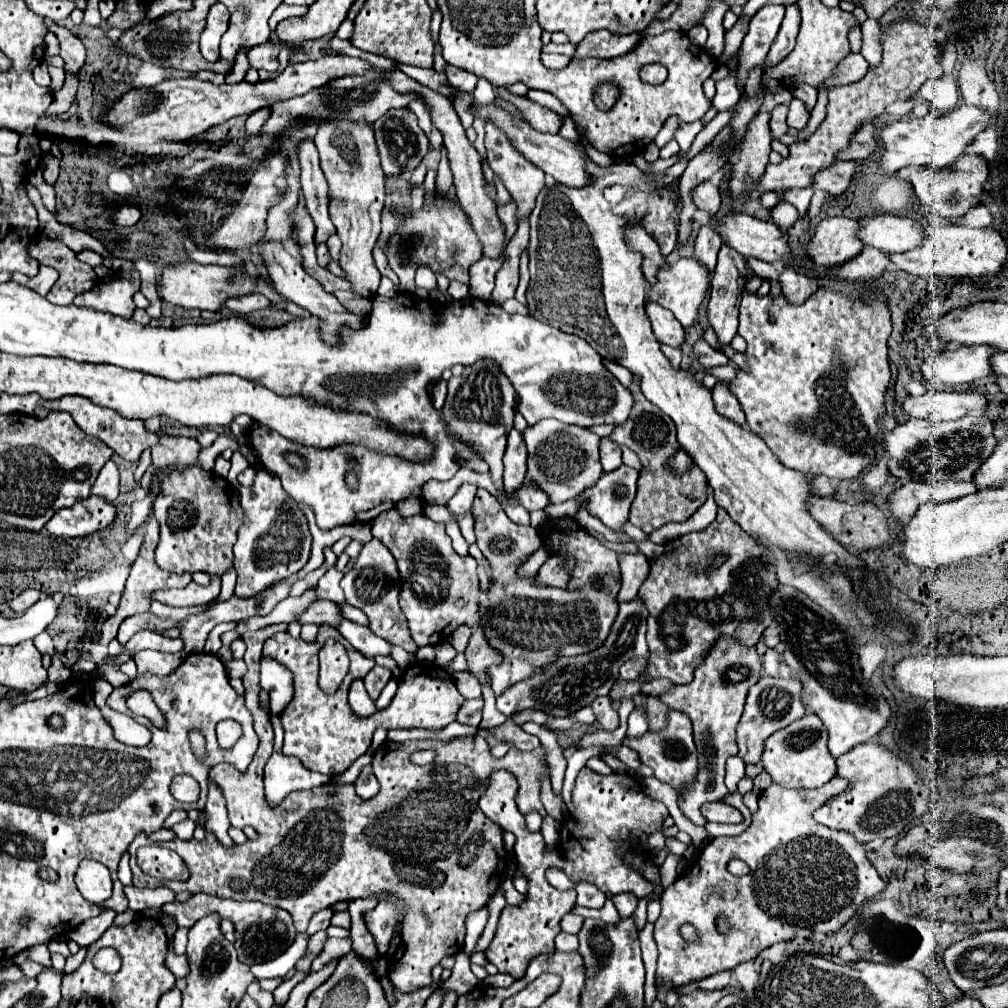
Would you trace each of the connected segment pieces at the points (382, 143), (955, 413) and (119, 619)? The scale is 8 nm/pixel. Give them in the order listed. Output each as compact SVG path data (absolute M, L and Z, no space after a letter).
M407 109L389 111L383 119L373 123L373 131L375 131L377 151L379 151L379 157L381 157L381 167L383 167L387 177L397 177L401 173L411 173L421 163L421 159L427 155L427 149L429 149L427 137L423 135L421 127L417 125L415 115Z
M927 391L921 397L907 397L903 401L903 411L915 419L929 419L929 421L951 421L963 417L967 411L977 409L985 413L987 399L979 391Z
M151 517L151 519L149 519L149 525L147 525L145 541L141 543L139 557L137 557L137 561L133 563L131 573L129 573L129 577L127 577L127 585L125 585L121 603L119 603L119 607L117 607L117 613L115 613L113 617L109 617L109 619L103 623L103 629L101 629L101 635L99 635L99 643L101 643L101 645L109 645L109 643L117 637L117 629L119 629L119 625L121 625L127 617L149 611L149 605L151 605L151 603L149 603L149 595L151 595L151 591L157 591L157 589L181 589L191 582L191 575L189 575L189 573L177 574L171 571L165 571L165 569L161 569L161 567L155 563L155 547L157 547L157 543L159 543L159 523L155 521L155 517Z

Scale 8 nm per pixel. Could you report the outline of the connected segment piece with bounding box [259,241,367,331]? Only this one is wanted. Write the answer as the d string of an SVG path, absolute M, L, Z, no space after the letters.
M267 241L259 247L259 255L263 257L263 265L267 267L267 273L269 273L269 279L275 287L277 293L281 293L285 299L293 301L295 305L307 309L313 317L319 317L325 325L341 325L345 321L345 327L349 329L363 329L367 325L367 317L359 317L359 315L351 315L349 311L345 311L345 307L341 307L337 303L337 299L331 295L331 293L325 293L323 287L313 279L309 277L303 267L299 267L299 259L291 257L285 247L281 245L281 241Z

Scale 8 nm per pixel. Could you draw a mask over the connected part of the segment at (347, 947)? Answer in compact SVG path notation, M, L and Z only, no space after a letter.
M327 939L323 951L313 959L311 971L319 971L331 959L341 959L347 951L351 951L351 939Z

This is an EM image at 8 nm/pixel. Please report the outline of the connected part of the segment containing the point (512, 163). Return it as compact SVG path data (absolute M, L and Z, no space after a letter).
M489 123L485 125L485 147L487 147L487 163L493 169L493 173L497 173L503 181L503 185L509 189L511 197L517 203L517 223L529 219L533 207L535 207L535 199L539 195L539 191L545 187L545 175L543 171L535 169L535 165L531 165L527 159L523 159L523 155L519 155L519 151L515 151L515 147L511 147L507 143L507 139L503 139L503 133L497 127L491 127Z

